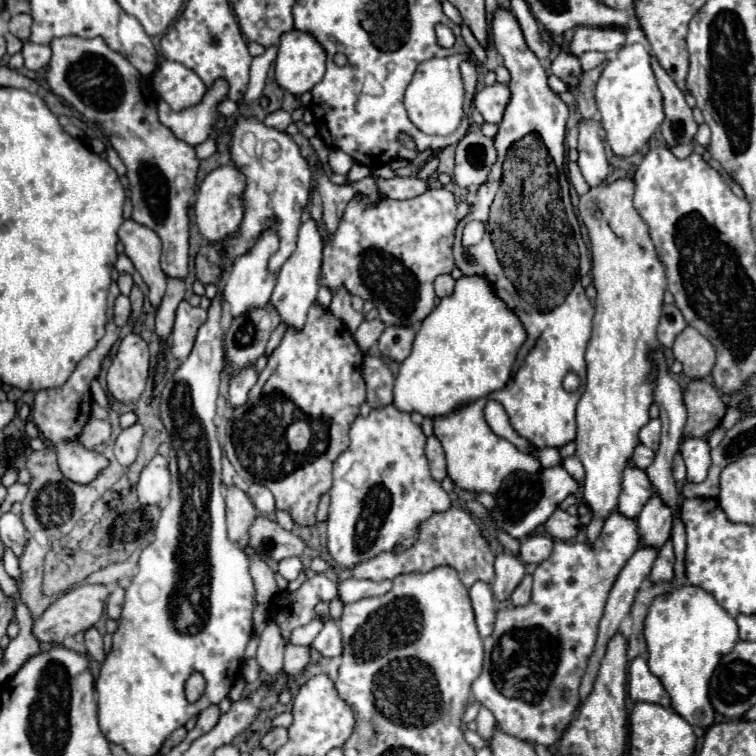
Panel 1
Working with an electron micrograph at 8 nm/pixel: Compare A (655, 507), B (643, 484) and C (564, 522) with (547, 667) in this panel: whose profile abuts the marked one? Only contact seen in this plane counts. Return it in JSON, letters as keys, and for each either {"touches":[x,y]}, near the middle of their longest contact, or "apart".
{"A":{"touches":[637,532]},"B":{"touches":[624,515]},"C":{"touches":[563,540]}}

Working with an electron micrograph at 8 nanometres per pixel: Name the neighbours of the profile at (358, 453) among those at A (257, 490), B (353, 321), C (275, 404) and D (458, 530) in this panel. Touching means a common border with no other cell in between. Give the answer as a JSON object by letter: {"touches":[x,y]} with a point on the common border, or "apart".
{"A":"apart","B":"apart","C":{"touches":[341,453]},"D":{"touches":[405,548]}}

